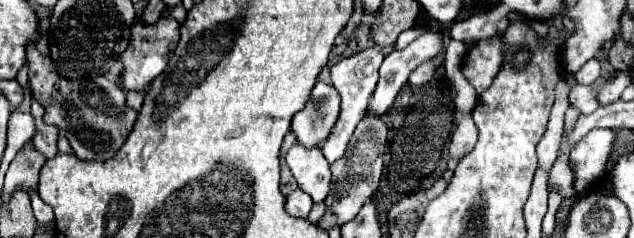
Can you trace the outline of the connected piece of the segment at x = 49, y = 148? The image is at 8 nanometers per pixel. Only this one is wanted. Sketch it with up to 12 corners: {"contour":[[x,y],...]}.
{"contour":[[31,106],[35,118],[33,146],[45,156],[57,154],[59,130],[43,122],[43,108]]}

